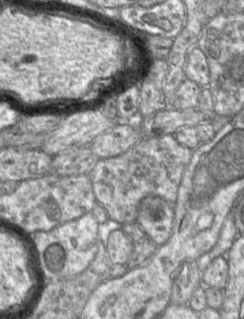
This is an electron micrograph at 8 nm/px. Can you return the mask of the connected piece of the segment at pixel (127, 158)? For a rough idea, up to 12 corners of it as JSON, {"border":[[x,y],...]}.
{"border":[[141,139],[88,173],[111,221],[136,222],[159,196],[174,207],[193,150]]}

